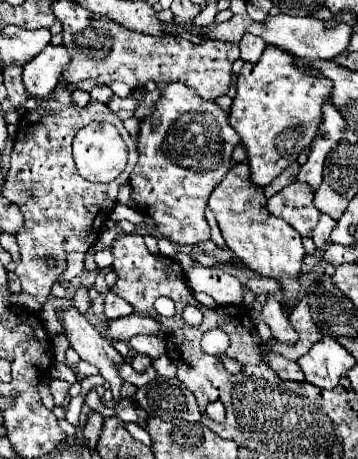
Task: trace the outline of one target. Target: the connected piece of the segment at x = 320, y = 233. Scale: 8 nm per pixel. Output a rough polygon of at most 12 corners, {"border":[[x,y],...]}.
{"border":[[319,217],[311,235],[315,247],[323,247],[331,235],[335,219]]}

